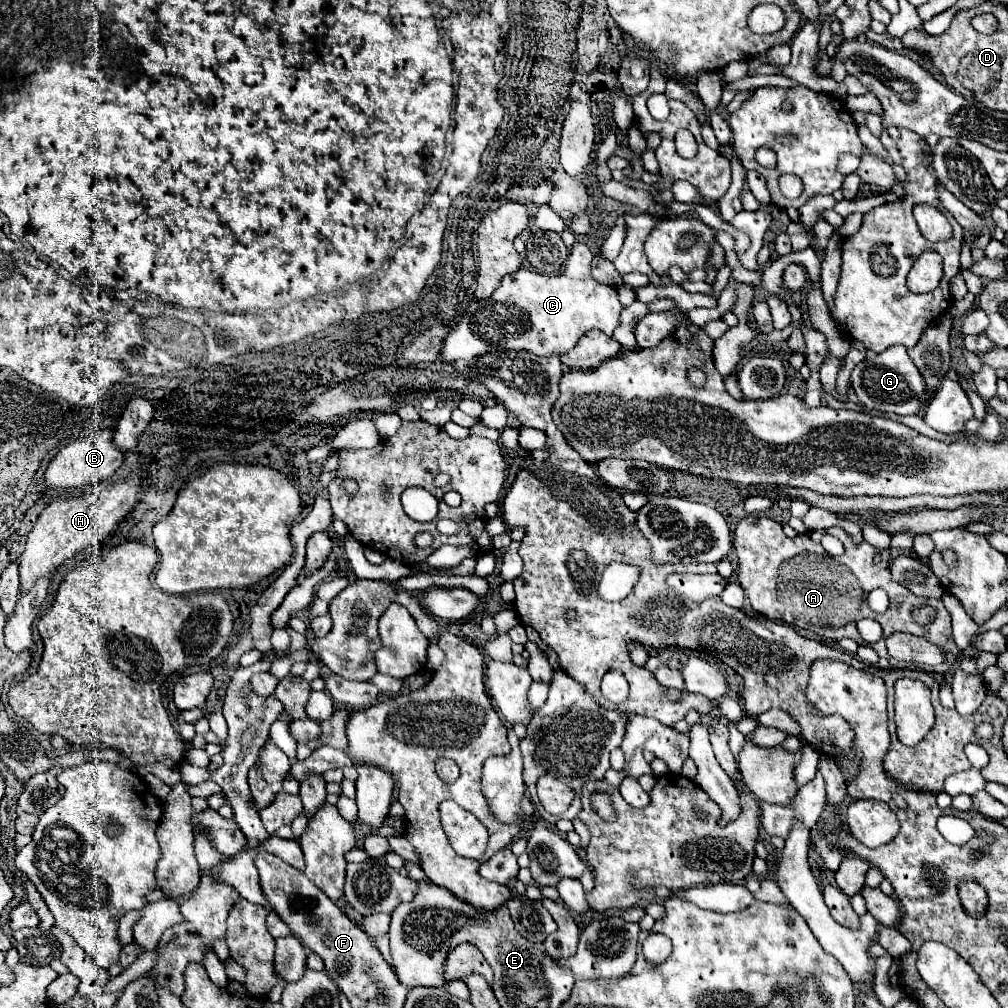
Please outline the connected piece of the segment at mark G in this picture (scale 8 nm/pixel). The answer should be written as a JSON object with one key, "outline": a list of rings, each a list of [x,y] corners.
{"outline":[[[900,345],[888,347],[880,355],[870,351],[866,359],[854,367],[850,381],[858,401],[868,409],[892,411],[898,415],[920,415],[920,411],[924,411],[928,405],[924,399],[924,379],[916,365],[910,361],[906,347]]]}

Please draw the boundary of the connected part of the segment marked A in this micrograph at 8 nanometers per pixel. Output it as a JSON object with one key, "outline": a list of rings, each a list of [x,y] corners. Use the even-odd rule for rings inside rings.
{"outline":[[[748,515],[738,523],[732,535],[732,543],[738,555],[738,581],[746,591],[746,597],[750,599],[754,611],[772,621],[786,623],[794,629],[808,629],[824,639],[838,641],[842,637],[850,637],[858,645],[866,645],[866,641],[858,635],[858,629],[854,625],[856,621],[852,619],[870,617],[876,619],[884,631],[882,641],[870,645],[876,651],[886,651],[882,643],[888,635],[896,631],[916,633],[944,649],[956,645],[952,637],[950,615],[944,609],[942,599],[916,597],[906,587],[900,587],[890,577],[890,559],[892,559],[890,549],[880,551],[866,541],[856,545],[842,527],[830,527],[828,531],[806,531],[804,535],[790,539],[784,535],[782,525],[776,523],[774,519]],[[824,533],[832,533],[844,543],[842,555],[832,557],[824,551],[824,547],[820,545],[820,537]],[[878,587],[884,589],[890,599],[890,607],[882,615],[874,613],[866,605],[868,593]],[[922,605],[932,605],[936,609],[936,619],[926,627],[916,625],[910,617],[912,611]]]}

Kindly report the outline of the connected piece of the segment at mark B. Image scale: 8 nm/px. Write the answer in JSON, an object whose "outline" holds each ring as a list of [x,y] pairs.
{"outline":[[[100,429],[84,439],[72,441],[66,447],[62,447],[60,453],[50,461],[44,479],[46,479],[48,487],[62,489],[62,491],[78,489],[78,487],[86,487],[86,485],[100,485],[100,483],[108,481],[120,469],[122,461],[124,461],[124,455],[114,447],[112,431]]]}

